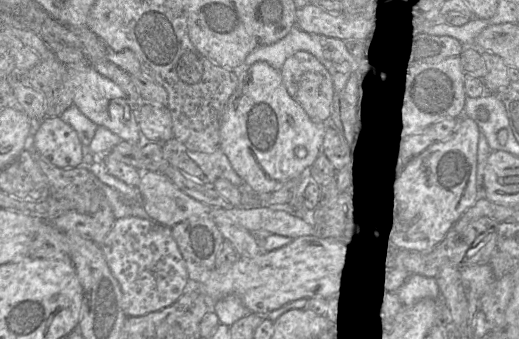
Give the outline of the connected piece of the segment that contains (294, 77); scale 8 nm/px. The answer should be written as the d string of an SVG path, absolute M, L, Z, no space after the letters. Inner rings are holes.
M297 51L285 60L280 74L287 92L302 106L310 119L330 124L334 84L330 73L320 61L309 52Z

